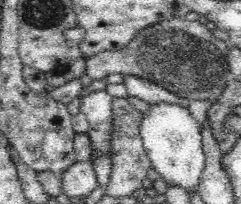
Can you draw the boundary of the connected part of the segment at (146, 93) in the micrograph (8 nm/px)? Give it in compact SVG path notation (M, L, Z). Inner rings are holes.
M134 75L124 76L123 84L126 86L127 92L132 97L138 97L142 101L146 101L151 105L178 105L182 106L185 96L176 95L166 88L152 83L151 81L134 77Z

